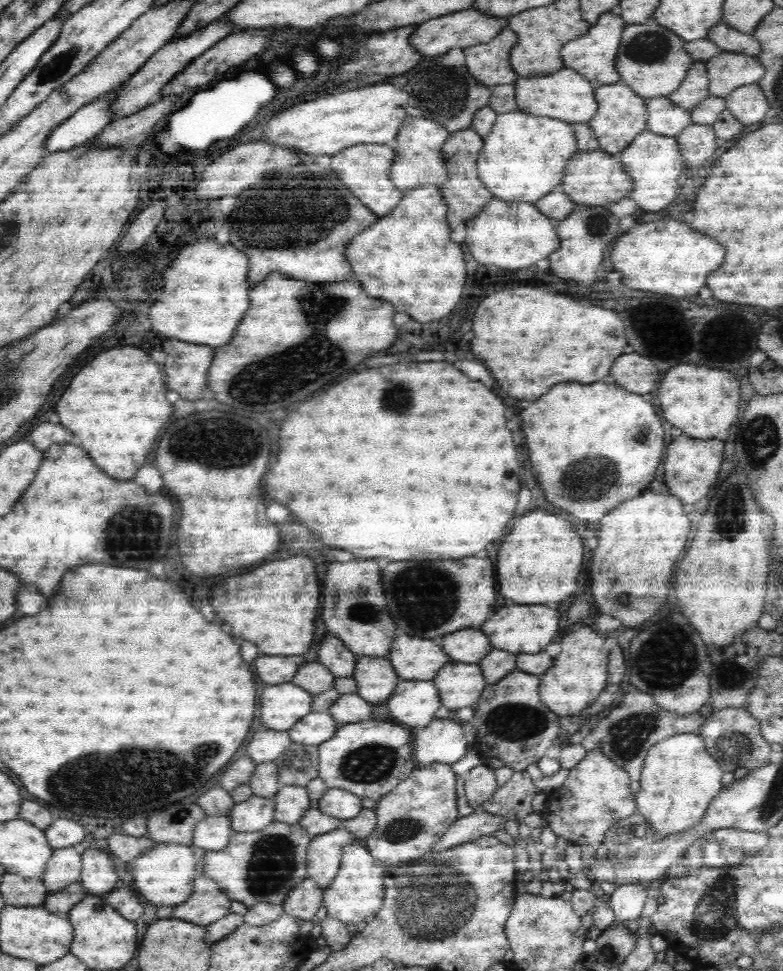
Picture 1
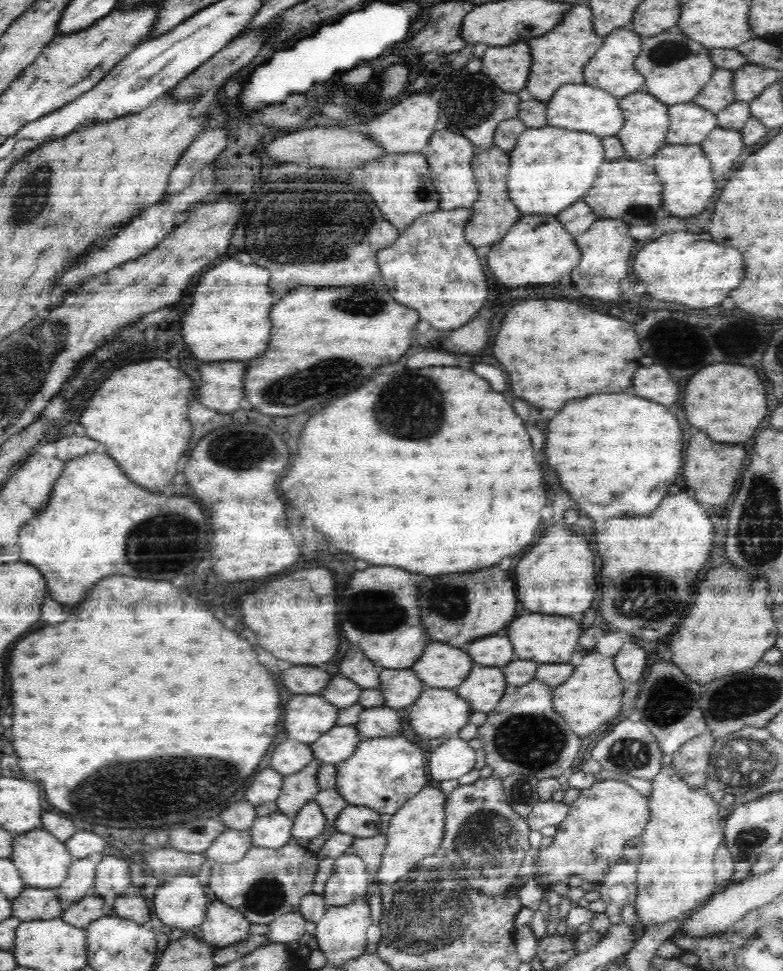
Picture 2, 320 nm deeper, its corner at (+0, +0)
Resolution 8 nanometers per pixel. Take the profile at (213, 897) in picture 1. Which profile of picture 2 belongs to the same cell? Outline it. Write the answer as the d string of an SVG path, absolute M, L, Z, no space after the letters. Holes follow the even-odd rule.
M216 899L208 904L197 933L210 947L222 949L246 941L251 936L250 926L252 923L239 910Z

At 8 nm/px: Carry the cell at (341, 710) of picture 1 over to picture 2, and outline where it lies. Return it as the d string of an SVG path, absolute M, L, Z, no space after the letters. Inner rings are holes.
M392 707L365 708L360 712L355 727L363 739L388 738L400 733L402 721L398 710Z

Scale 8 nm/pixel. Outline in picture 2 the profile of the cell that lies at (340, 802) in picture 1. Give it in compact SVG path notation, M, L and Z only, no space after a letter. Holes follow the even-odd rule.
M349 805L338 816L335 826L338 833L350 834L355 838L373 838L383 832L380 815L364 806Z

